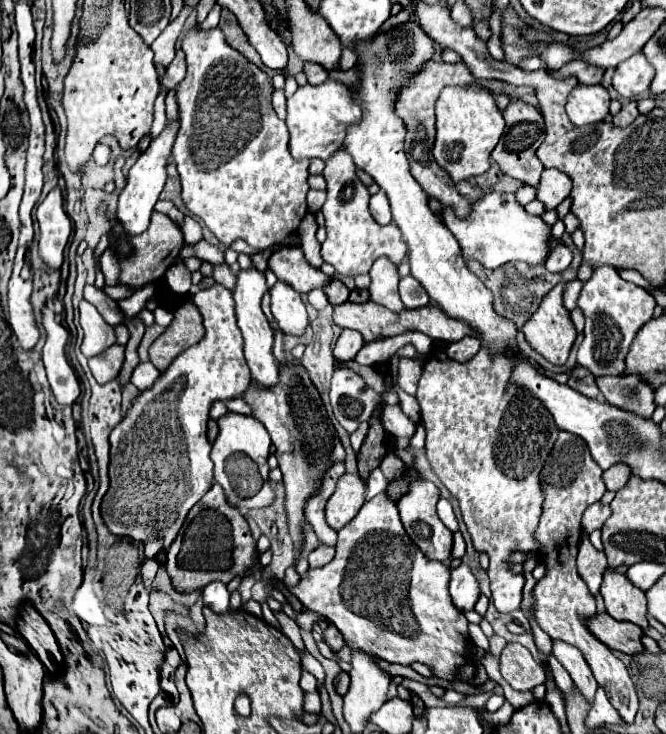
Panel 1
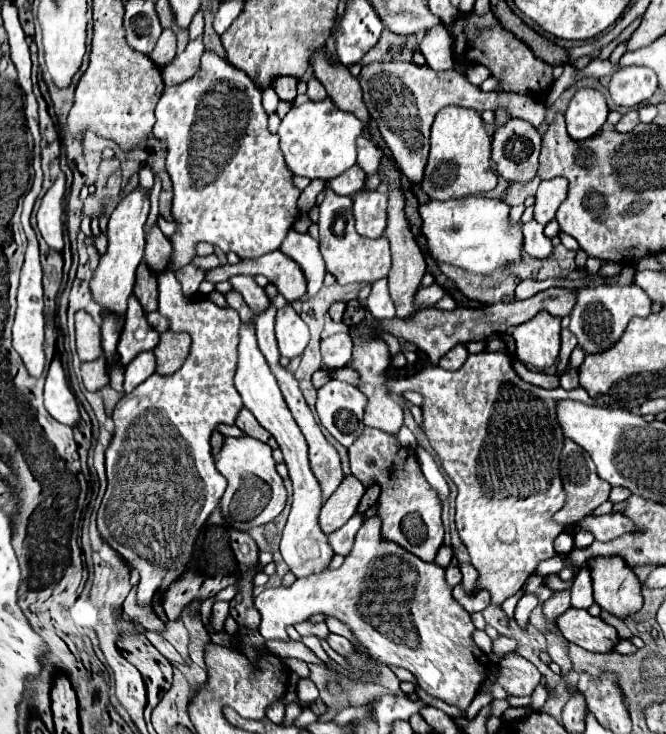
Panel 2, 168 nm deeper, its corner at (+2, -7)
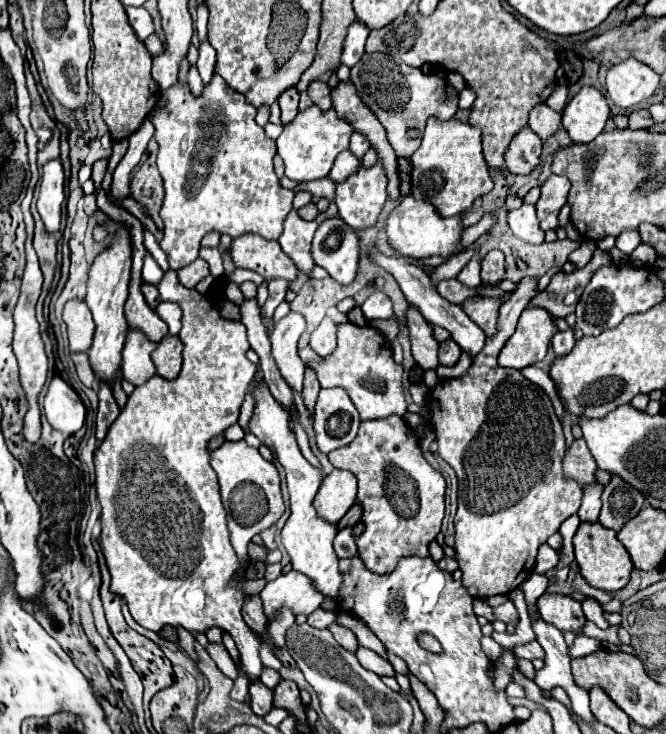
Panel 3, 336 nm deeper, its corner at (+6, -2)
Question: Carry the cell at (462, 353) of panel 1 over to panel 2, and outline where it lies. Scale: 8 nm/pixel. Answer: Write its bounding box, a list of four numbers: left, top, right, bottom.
[440,344,468,370]

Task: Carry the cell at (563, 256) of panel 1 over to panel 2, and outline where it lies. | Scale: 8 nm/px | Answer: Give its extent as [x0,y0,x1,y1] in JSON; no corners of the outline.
[522,220,552,258]

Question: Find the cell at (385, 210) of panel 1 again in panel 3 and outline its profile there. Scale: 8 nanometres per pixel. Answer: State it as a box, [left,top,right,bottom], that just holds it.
[336,165,386,231]

